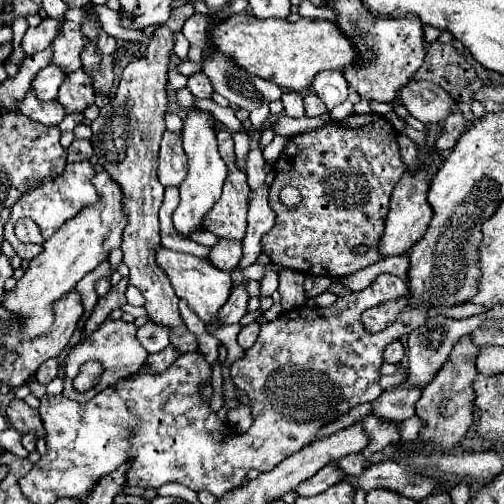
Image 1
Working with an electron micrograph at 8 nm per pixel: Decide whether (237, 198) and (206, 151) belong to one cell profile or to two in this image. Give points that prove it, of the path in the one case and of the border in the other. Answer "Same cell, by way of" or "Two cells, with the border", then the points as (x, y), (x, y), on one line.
Two cells, with the border (203, 218), (207, 215), (207, 212), (211, 211), (212, 205), (215, 205), (215, 202), (221, 197), (227, 177), (225, 161), (219, 154), (218, 133)

